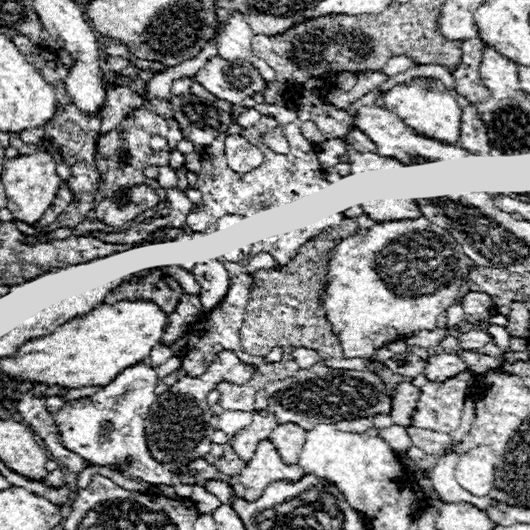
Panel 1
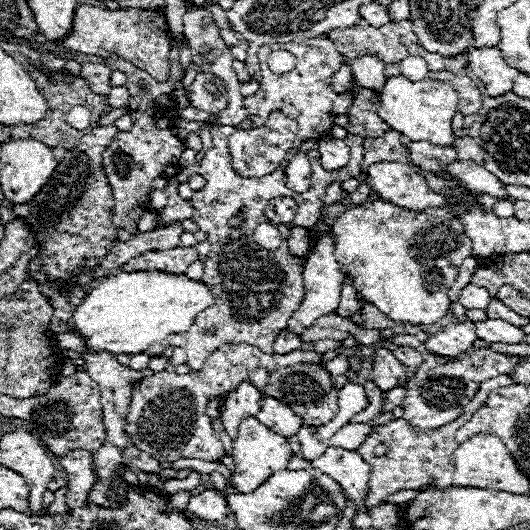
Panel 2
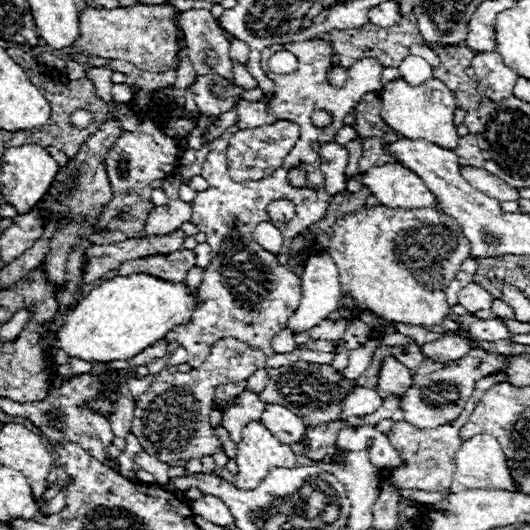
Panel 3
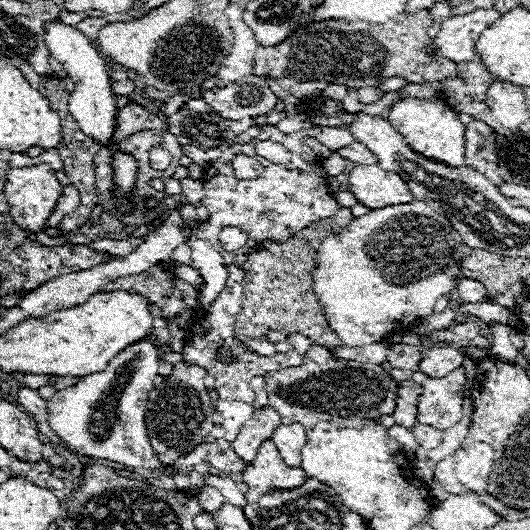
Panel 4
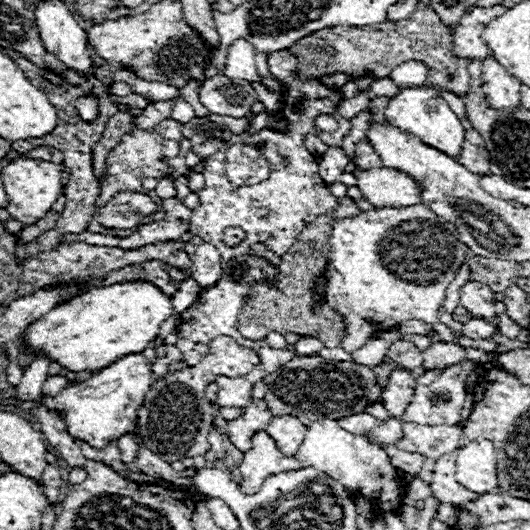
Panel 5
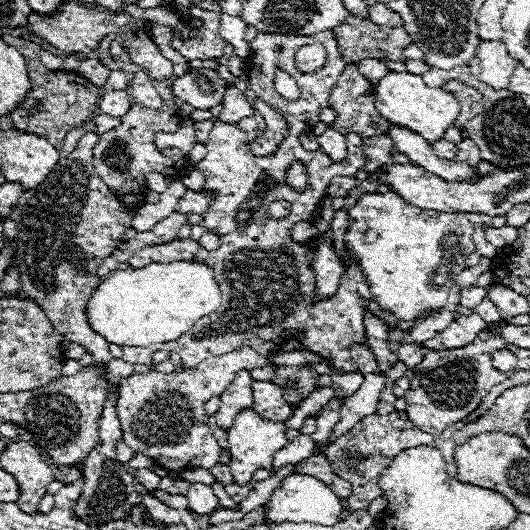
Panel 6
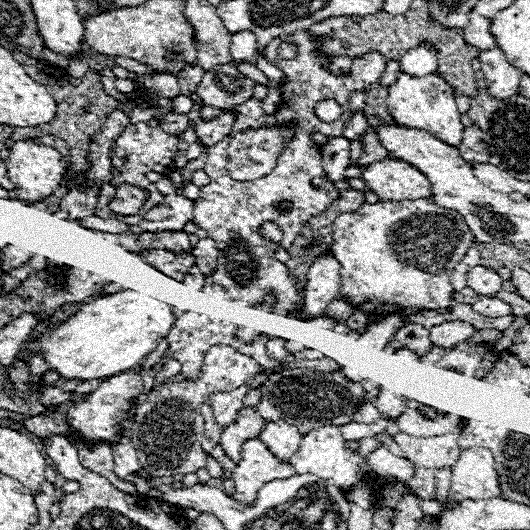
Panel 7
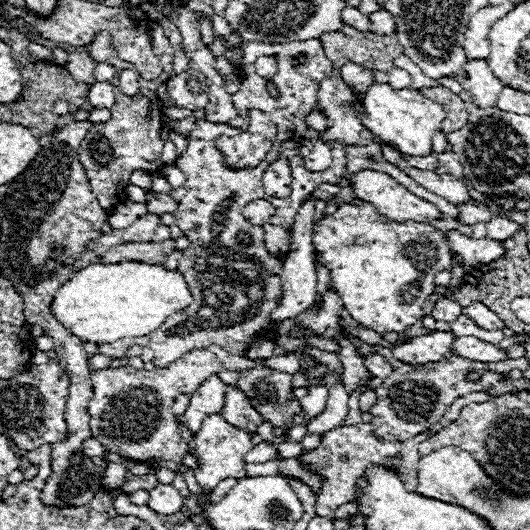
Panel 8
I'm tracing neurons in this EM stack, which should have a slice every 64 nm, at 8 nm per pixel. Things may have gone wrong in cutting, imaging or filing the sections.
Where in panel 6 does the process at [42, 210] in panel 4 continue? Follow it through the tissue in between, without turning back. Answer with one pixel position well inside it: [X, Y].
[26, 158]

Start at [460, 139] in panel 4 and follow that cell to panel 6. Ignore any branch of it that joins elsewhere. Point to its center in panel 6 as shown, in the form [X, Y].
[402, 98]

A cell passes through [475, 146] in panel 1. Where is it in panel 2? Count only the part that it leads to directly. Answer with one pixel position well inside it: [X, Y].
[468, 150]

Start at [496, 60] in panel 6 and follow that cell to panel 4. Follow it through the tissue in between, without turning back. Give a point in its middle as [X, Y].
[508, 101]

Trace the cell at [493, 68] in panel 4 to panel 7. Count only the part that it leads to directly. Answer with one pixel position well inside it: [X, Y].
[518, 29]

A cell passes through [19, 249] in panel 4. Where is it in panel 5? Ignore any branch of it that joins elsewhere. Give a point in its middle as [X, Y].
[7, 281]

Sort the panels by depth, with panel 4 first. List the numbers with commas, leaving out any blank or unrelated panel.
4, 1, 5, 7, 3, 2, 8, 6

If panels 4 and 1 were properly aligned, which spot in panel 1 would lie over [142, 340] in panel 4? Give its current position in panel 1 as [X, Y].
[145, 354]

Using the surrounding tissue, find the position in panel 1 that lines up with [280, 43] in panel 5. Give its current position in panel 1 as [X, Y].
[277, 30]

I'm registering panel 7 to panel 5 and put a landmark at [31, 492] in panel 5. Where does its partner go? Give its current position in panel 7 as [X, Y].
[28, 499]

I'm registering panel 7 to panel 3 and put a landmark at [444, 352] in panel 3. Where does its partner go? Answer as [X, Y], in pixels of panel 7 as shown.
[452, 332]

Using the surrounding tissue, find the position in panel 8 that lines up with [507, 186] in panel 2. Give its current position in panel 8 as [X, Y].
[486, 202]

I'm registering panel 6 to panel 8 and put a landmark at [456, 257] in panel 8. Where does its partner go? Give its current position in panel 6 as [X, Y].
[480, 243]

